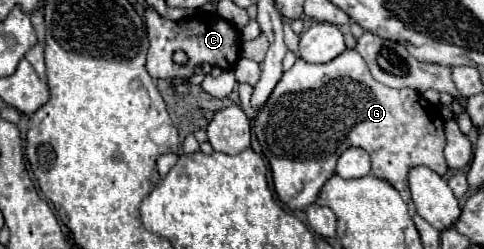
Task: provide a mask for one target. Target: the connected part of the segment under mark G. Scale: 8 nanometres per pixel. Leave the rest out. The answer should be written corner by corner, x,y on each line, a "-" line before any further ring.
356,50
342,52
342,56
336,56
330,60
330,64
310,64
298,58
294,66
284,72
268,102
262,106
254,124
254,132
264,156
270,162
276,194
292,210
304,210
316,202
320,188
336,174
338,156
346,148
366,150
372,158
372,174
386,180
402,194
408,192
406,176
410,168
426,166
440,176
448,172
448,164
444,160
444,120
438,106
430,104
420,92
414,92
412,88
388,88
376,82

